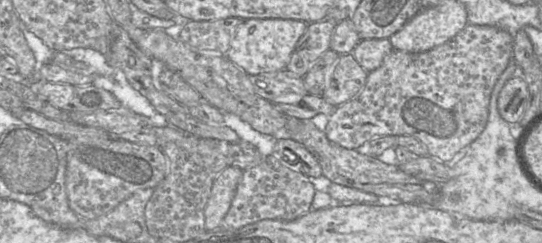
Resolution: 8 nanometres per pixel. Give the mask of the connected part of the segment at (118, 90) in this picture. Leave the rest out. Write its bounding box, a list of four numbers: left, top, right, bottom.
[92,76,159,117]

